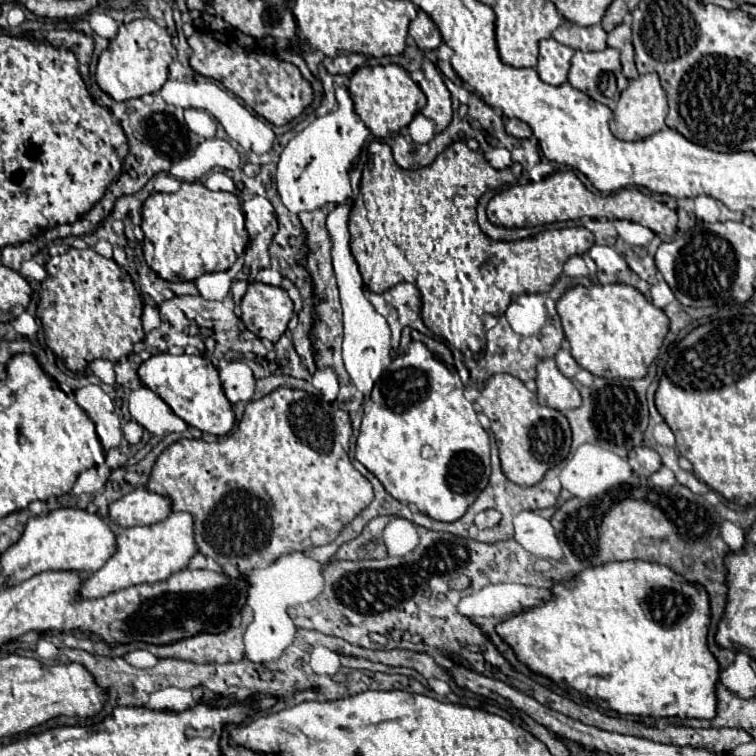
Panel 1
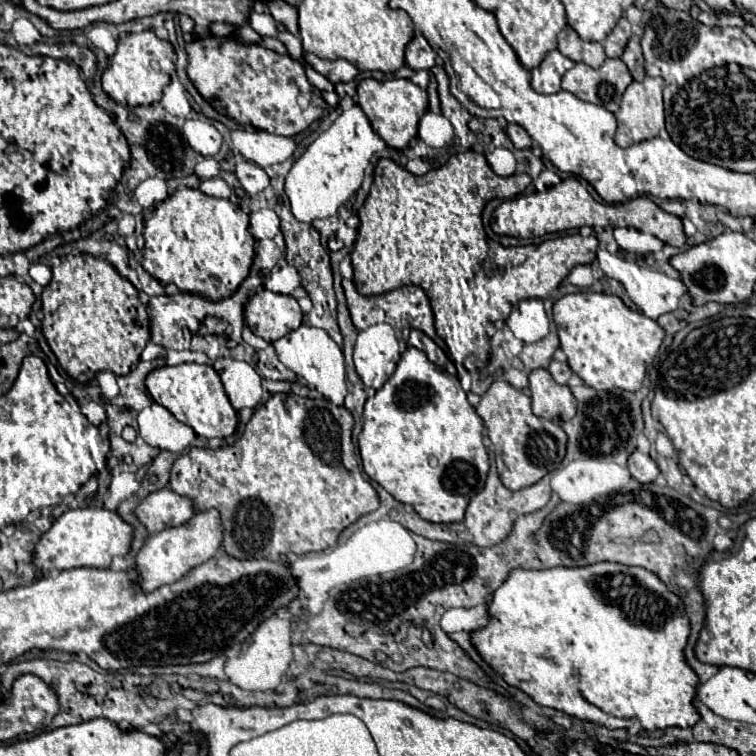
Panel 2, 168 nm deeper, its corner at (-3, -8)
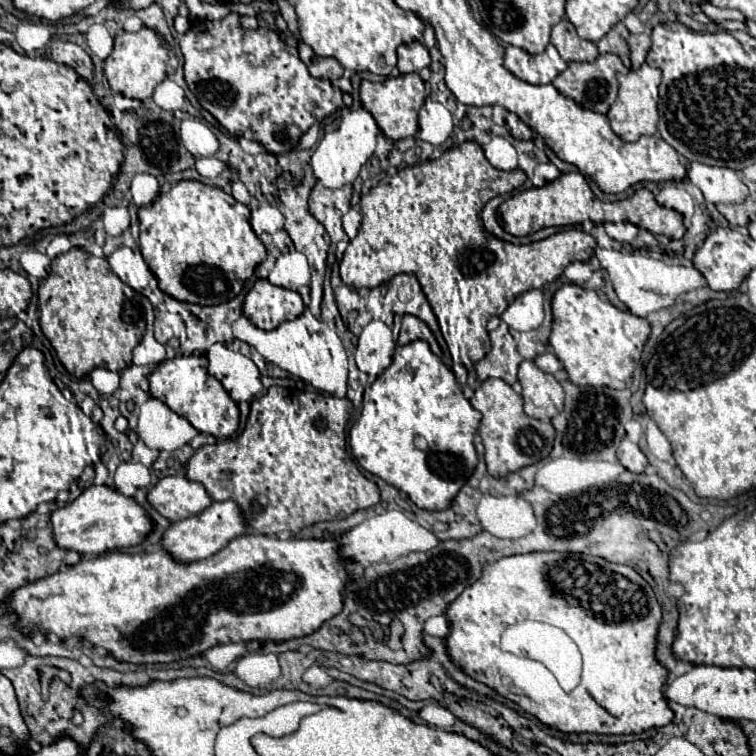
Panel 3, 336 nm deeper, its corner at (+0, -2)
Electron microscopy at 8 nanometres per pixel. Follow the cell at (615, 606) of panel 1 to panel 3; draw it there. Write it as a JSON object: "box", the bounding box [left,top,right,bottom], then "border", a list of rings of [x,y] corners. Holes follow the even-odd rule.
{"box":[446,555,674,735],"border":[[[510,555],[486,565],[482,577],[474,585],[464,589],[464,593],[446,609],[446,615],[450,617],[450,635],[446,639],[446,647],[452,661],[464,667],[464,671],[474,679],[490,685],[500,695],[508,697],[528,713],[536,715],[542,724],[552,729],[566,733],[588,731],[615,735],[640,734],[652,727],[668,725],[668,721],[672,721],[674,717],[674,711],[668,707],[668,701],[662,693],[666,687],[668,671],[656,659],[656,639],[658,625],[662,621],[662,607],[652,587],[648,587],[642,575],[632,567],[610,563],[594,555]]]}

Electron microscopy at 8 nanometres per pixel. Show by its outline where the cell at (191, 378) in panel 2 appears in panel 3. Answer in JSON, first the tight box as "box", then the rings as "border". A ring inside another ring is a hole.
{"box":[148,355,240,439],"border":[[[204,355],[190,357],[172,357],[162,361],[148,377],[150,395],[164,401],[174,413],[186,417],[200,433],[214,435],[216,439],[230,437],[240,421],[238,405],[228,397],[226,389],[220,385],[216,377],[208,373],[208,359]]]}

